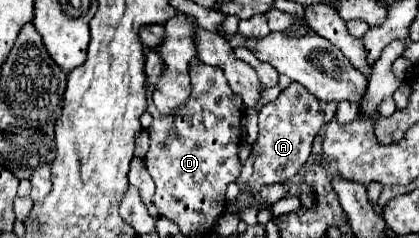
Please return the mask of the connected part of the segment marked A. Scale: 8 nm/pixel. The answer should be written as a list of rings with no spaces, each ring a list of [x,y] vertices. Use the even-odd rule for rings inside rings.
[[[291,83],[287,89],[279,93],[275,101],[263,105],[259,113],[259,137],[253,143],[253,155],[255,155],[253,175],[243,189],[261,191],[261,187],[265,185],[281,183],[295,177],[307,163],[307,157],[311,153],[311,143],[317,131],[321,129],[323,123],[329,123],[329,119],[333,119],[335,109],[337,103],[321,103],[299,83]]]

